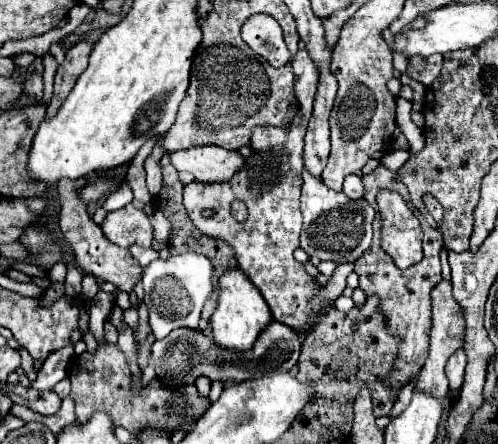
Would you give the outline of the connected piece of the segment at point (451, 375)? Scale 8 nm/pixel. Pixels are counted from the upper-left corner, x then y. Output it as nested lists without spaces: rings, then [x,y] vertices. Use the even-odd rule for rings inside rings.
[[[458,349],[446,365],[446,377],[450,381],[450,389],[456,391],[462,387],[464,383],[464,367],[466,367],[466,353],[462,349]]]

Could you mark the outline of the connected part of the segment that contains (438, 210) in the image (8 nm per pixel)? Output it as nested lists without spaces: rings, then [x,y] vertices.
[[[424,195],[424,205],[426,205],[426,209],[434,215],[436,223],[440,225],[440,223],[442,223],[442,205],[440,205],[432,195]]]

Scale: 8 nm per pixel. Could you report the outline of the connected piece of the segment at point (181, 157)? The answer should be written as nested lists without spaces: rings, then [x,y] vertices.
[[[210,145],[170,153],[170,163],[178,171],[190,171],[198,181],[224,183],[246,165],[246,159],[238,151]]]

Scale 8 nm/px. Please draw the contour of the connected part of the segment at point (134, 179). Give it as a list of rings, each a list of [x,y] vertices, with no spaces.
[[[158,137],[149,139],[138,151],[136,157],[130,162],[128,169],[128,183],[133,191],[135,199],[145,204],[150,203],[152,196],[146,186],[146,173],[144,170],[144,162],[148,155],[152,152]]]

